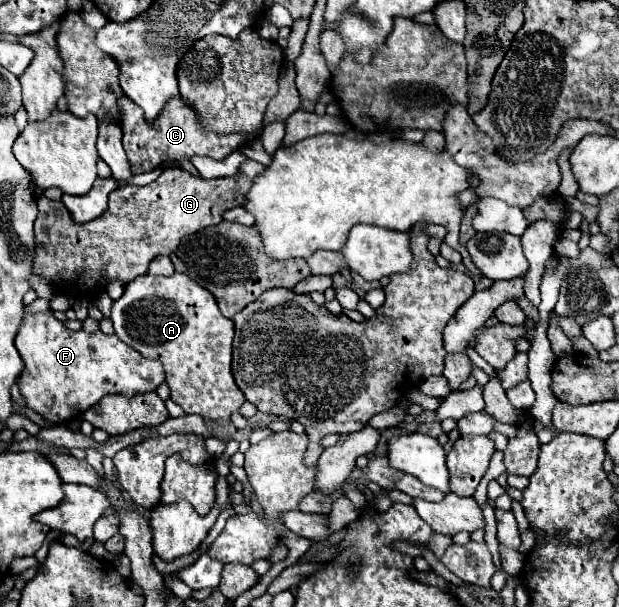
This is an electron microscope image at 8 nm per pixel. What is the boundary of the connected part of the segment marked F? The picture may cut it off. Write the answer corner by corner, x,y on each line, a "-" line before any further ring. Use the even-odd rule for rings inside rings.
52,310
36,312
36,314
26,312
26,316
22,318
22,324
20,324
20,330
16,334
16,348
26,364
24,372
18,378
20,394
28,408
42,414
46,420
50,420
54,424
64,424
64,422
82,418
82,414
90,406
98,404
104,396
122,394
122,396
134,398
136,394
146,394
146,392
156,390
166,380
162,364
144,358
142,354
138,354
136,350
126,346
122,340
118,340
116,334
104,334
100,330
92,332
92,334
72,332
64,326
64,322
54,318

